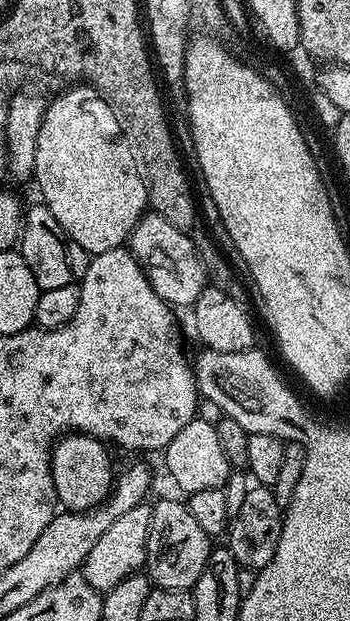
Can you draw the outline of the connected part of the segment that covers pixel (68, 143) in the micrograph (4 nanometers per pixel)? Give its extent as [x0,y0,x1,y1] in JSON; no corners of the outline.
[32,86,149,256]

